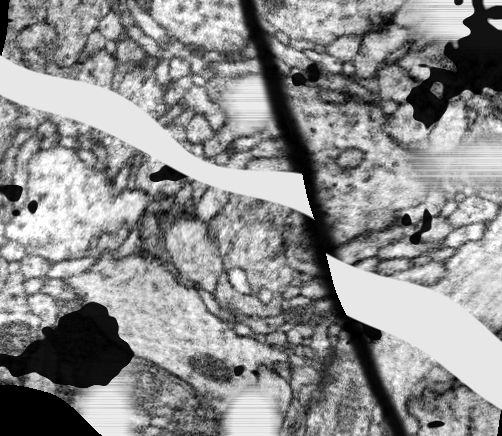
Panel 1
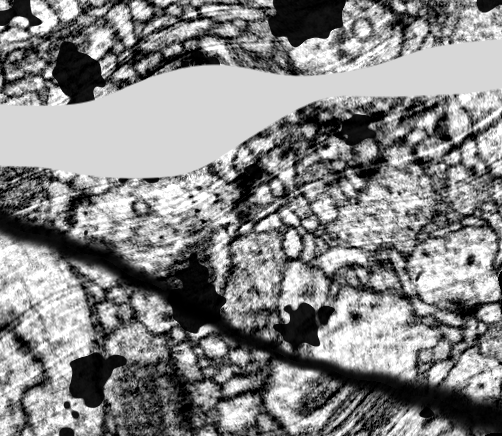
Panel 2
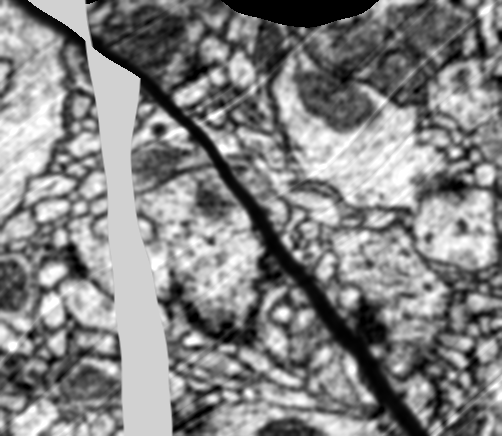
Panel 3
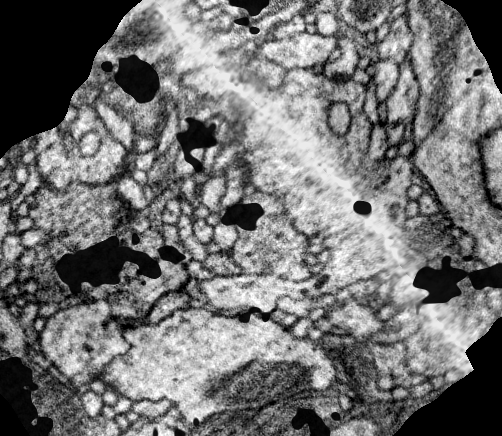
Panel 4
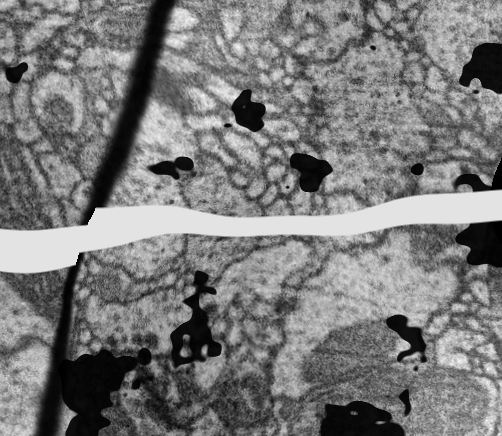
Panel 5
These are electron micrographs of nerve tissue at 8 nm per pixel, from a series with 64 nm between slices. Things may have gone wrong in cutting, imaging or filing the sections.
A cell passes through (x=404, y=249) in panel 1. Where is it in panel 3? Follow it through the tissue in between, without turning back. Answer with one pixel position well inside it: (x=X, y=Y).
(x=51, y=185)

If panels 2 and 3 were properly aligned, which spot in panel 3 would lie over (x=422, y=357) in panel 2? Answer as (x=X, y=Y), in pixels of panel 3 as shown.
(x=418, y=138)

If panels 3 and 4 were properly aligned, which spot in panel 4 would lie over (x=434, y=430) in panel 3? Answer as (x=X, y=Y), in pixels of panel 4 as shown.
(x=29, y=158)

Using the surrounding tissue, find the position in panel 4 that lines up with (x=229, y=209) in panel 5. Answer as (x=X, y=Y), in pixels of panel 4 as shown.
(x=257, y=236)

